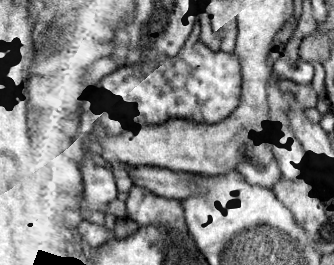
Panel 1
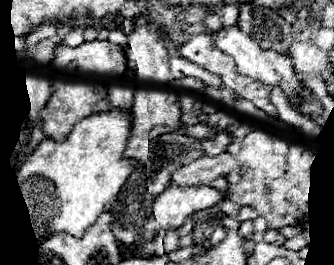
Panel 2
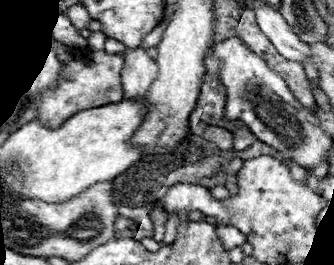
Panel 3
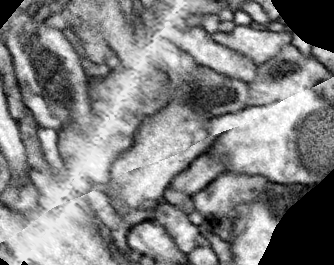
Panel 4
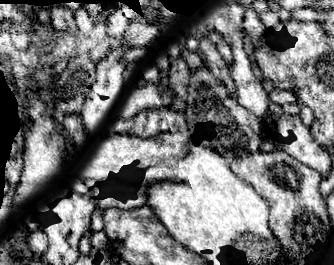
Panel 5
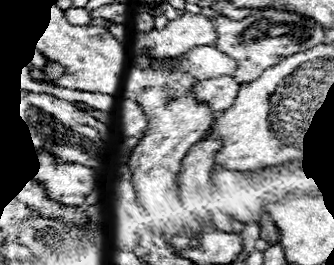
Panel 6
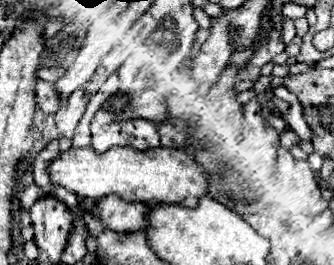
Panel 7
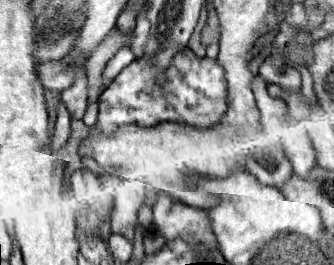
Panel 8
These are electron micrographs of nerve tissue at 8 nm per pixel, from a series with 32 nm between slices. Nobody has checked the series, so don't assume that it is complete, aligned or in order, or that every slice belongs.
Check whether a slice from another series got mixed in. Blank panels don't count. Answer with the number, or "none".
none

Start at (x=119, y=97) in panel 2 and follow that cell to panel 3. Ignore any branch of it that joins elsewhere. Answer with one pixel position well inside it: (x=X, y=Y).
(x=138, y=70)

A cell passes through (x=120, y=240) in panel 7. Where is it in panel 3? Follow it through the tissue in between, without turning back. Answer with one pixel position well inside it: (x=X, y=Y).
(x=89, y=79)

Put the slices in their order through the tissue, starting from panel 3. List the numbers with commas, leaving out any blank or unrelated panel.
3, 5, 2, 7, 4, 8, 1, 6

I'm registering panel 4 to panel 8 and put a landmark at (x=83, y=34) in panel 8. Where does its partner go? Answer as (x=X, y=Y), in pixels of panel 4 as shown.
(x=5, y=146)

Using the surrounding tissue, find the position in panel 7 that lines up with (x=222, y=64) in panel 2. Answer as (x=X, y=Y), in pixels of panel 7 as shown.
(x=81, y=98)

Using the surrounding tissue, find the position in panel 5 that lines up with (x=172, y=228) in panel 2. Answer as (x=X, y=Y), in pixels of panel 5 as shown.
(x=270, y=95)

